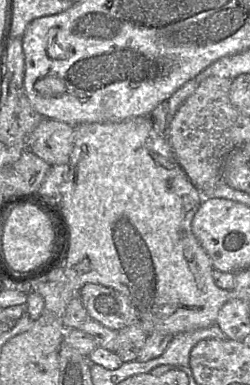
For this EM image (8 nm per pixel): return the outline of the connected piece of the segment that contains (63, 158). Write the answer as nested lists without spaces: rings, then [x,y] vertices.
[[[44,118],[28,138],[28,150],[49,165],[69,164],[75,126]]]

